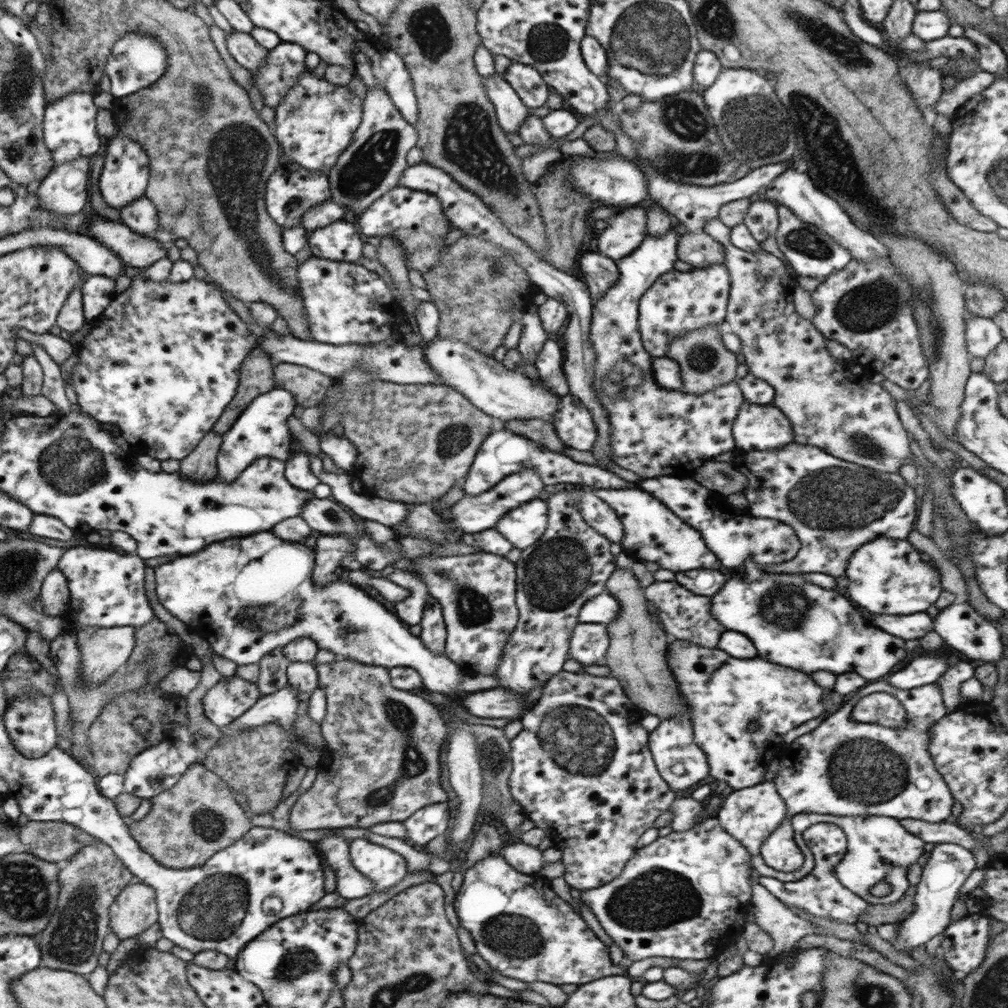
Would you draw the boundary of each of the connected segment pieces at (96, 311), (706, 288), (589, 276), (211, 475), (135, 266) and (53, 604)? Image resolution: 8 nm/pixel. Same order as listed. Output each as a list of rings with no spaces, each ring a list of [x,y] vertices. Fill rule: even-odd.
[[[89,275],[82,283],[83,312],[86,320],[96,319],[104,313],[104,310],[115,303],[115,280],[104,275]]]
[[[724,262],[685,273],[674,268],[659,276],[639,301],[639,333],[645,351],[651,357],[667,356],[673,338],[703,326],[721,324],[727,314],[730,285],[729,270]]]
[[[594,251],[585,252],[580,257],[580,270],[586,286],[589,286],[592,302],[600,302],[608,290],[617,282],[619,272],[614,259]]]
[[[217,432],[210,434],[202,446],[198,446],[189,454],[180,460],[179,473],[191,481],[210,482],[217,478],[217,458],[224,444],[222,435]]]
[[[99,216],[92,217],[82,228],[86,236],[113,250],[122,262],[133,271],[148,268],[160,258],[166,258],[168,250],[158,240],[142,237],[122,222],[113,222]]]
[[[54,568],[45,576],[39,598],[41,606],[44,606],[42,612],[51,618],[60,617],[68,608],[70,600],[68,579],[60,569]]]

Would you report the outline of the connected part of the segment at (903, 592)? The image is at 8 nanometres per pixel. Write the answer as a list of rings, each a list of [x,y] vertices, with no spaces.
[[[878,537],[862,545],[850,555],[845,575],[848,578],[848,596],[870,613],[909,615],[927,612],[944,591],[938,569],[931,561],[920,559],[920,552],[908,539]]]

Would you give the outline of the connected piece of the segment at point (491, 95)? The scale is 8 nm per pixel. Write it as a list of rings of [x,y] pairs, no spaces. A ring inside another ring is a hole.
[[[499,74],[482,77],[489,101],[494,105],[499,125],[504,132],[517,133],[530,112],[518,93]]]

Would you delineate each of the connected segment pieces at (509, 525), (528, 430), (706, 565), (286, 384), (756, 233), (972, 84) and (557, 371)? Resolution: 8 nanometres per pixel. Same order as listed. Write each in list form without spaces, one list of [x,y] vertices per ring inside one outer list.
[[[538,498],[510,509],[501,516],[495,528],[514,547],[523,551],[544,534],[547,520],[547,501]]]
[[[515,418],[504,423],[503,429],[521,434],[538,445],[546,445],[548,451],[562,453],[565,445],[559,440],[552,420]]]
[[[639,486],[593,491],[607,502],[620,518],[625,534],[621,546],[624,554],[631,556],[634,561],[658,562],[660,568],[672,570],[674,573],[696,569],[723,570],[718,557],[705,545],[698,530],[676,516],[654,495]]]
[[[274,363],[274,378],[275,386],[294,395],[297,400],[298,405],[308,408],[310,406],[320,406],[323,404],[326,389],[333,383],[333,378],[331,376],[326,376],[317,370],[312,370],[311,368],[306,368],[298,364],[290,363]]]
[[[766,200],[752,203],[745,214],[743,224],[758,243],[776,234],[779,224],[777,211],[777,205]]]
[[[980,71],[968,79],[957,81],[953,89],[944,89],[933,108],[936,115],[952,118],[966,101],[988,88],[994,79],[995,76],[990,72]]]
[[[548,338],[535,358],[535,366],[542,382],[561,397],[569,393],[569,384],[563,372],[563,354],[564,350],[558,343]]]

